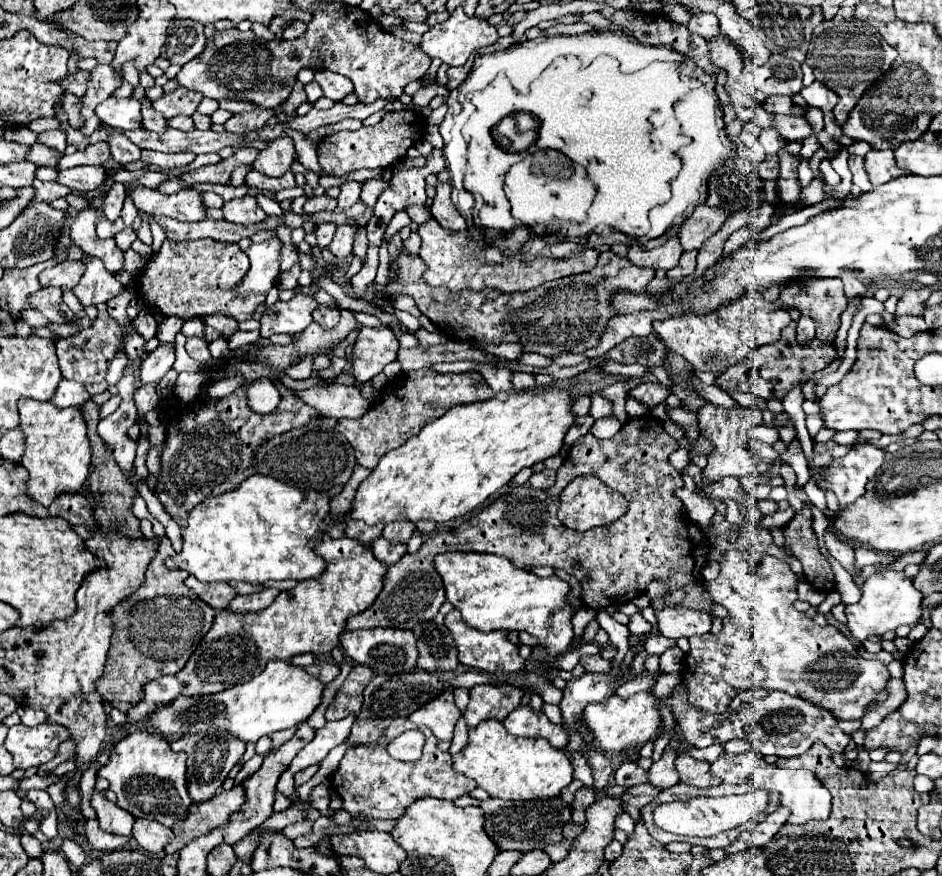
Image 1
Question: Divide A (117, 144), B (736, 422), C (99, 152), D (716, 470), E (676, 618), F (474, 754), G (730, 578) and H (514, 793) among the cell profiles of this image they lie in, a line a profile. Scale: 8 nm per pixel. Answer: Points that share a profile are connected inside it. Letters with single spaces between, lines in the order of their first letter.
A
B D
C
E
F H
G

